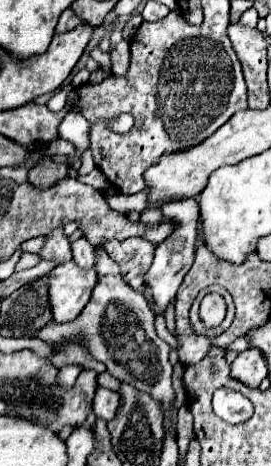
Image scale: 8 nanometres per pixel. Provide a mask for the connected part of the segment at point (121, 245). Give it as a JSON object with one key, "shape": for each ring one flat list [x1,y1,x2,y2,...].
{"shape":[[129,237,129,239,123,239,123,241,109,239,107,243,103,243,103,249,121,267,123,279,133,289,141,291,143,273,147,273,149,267,151,267,155,247,141,237]]}

